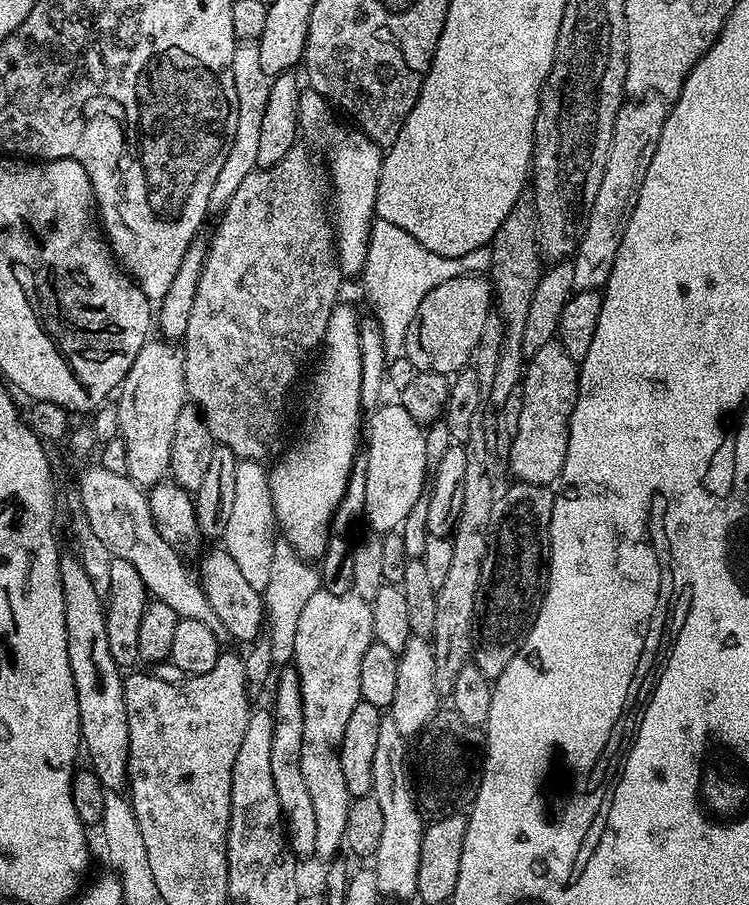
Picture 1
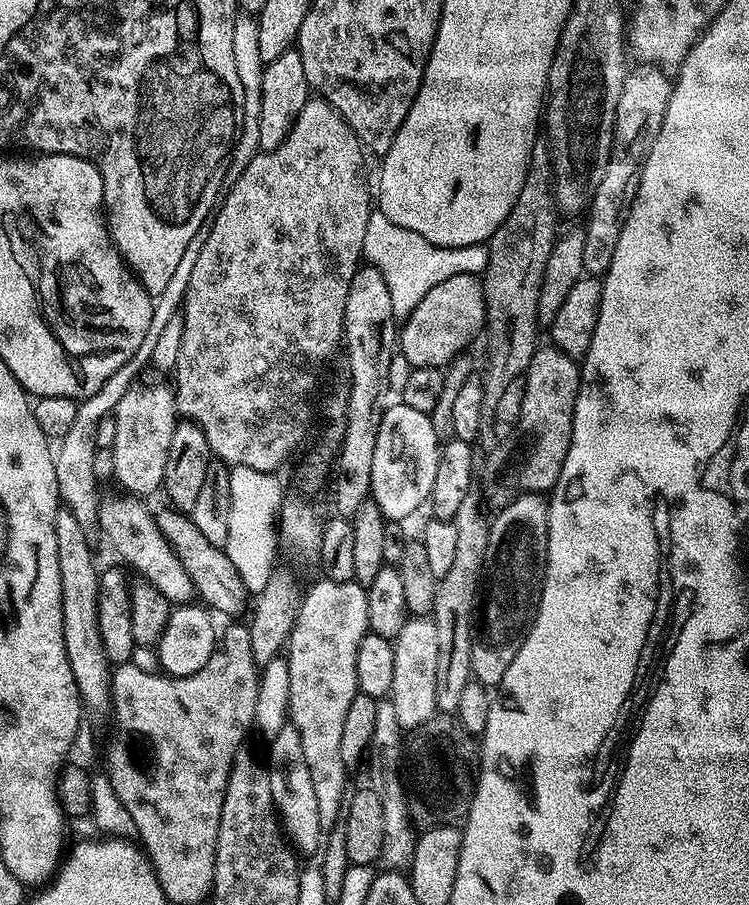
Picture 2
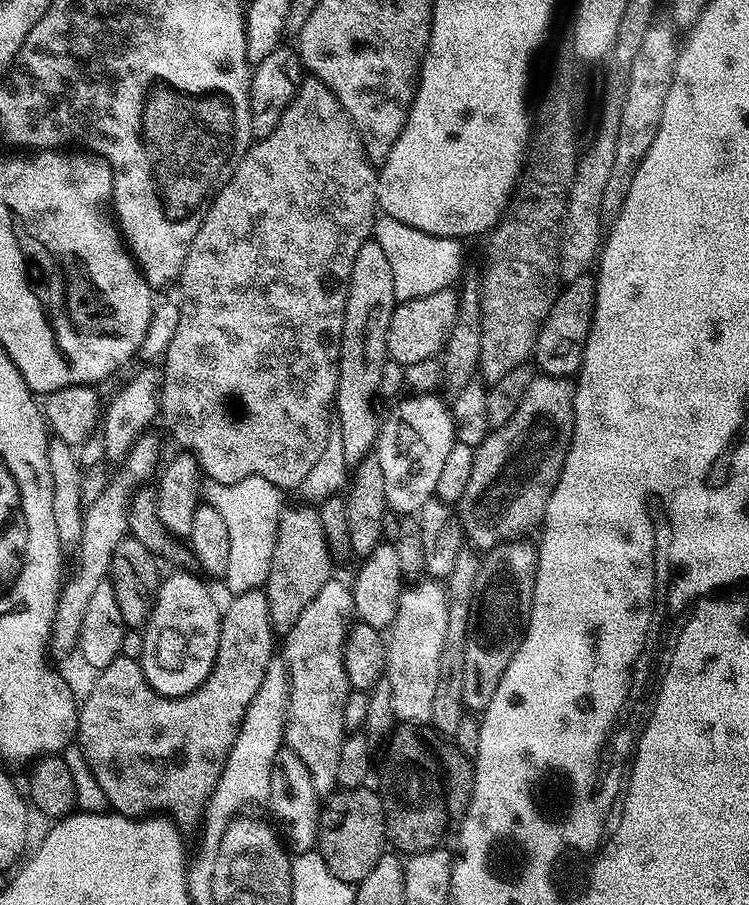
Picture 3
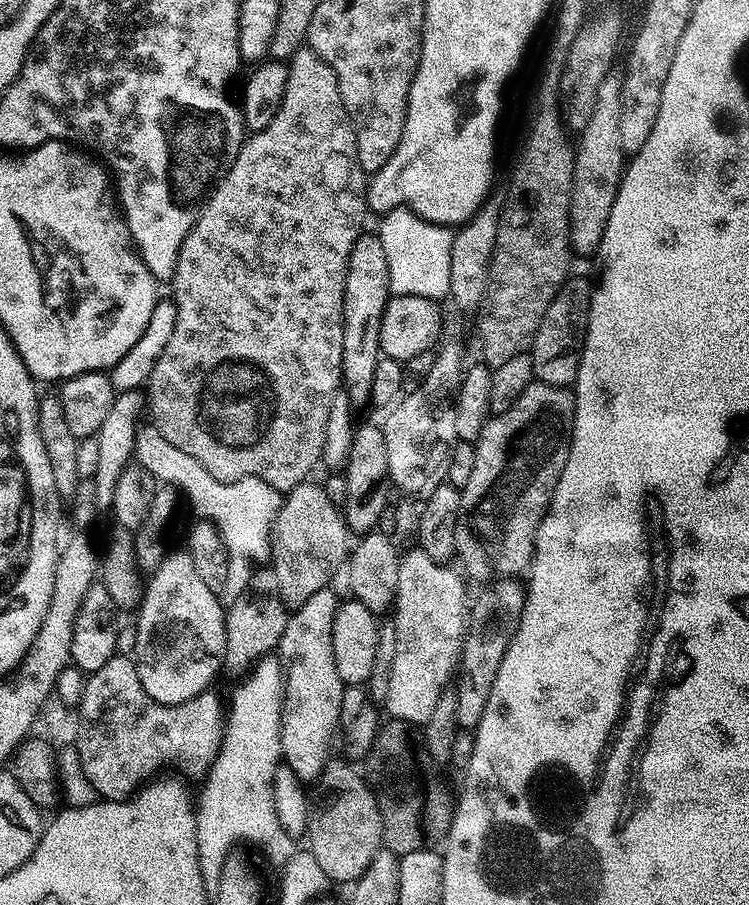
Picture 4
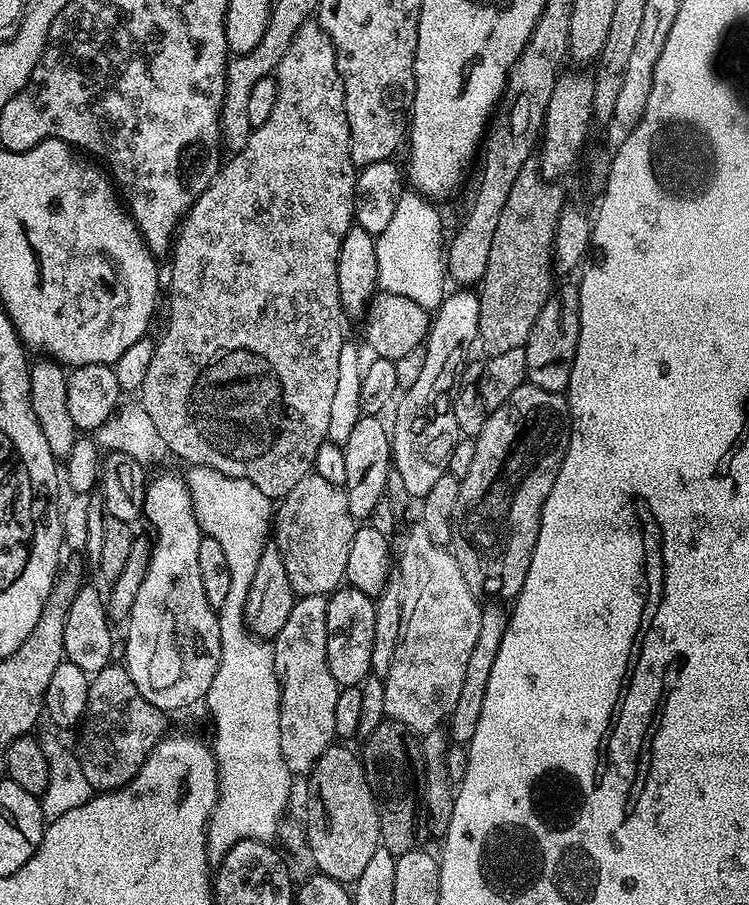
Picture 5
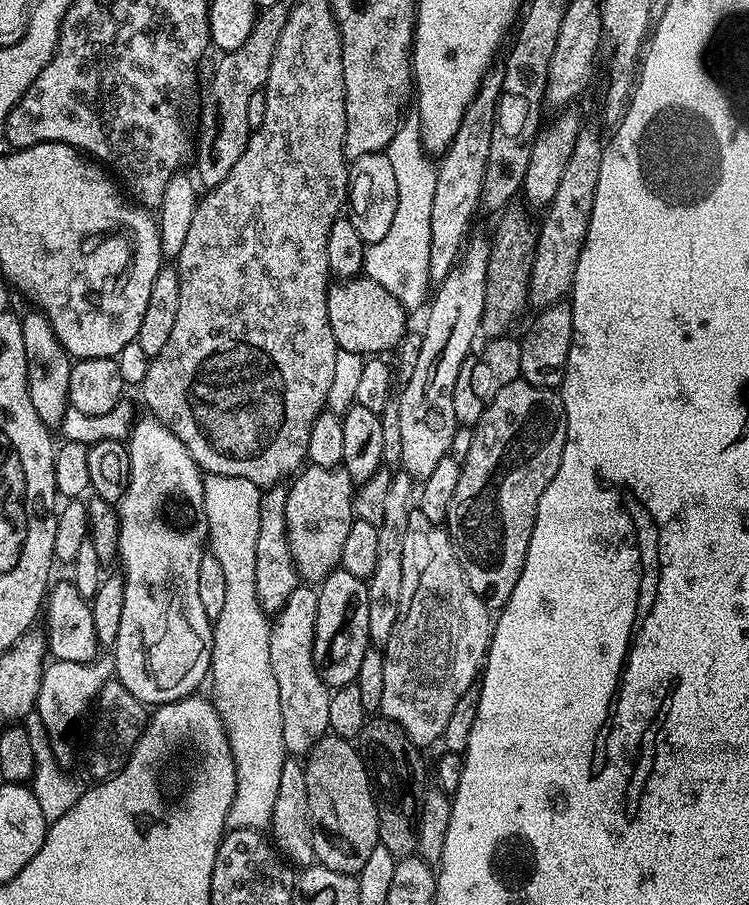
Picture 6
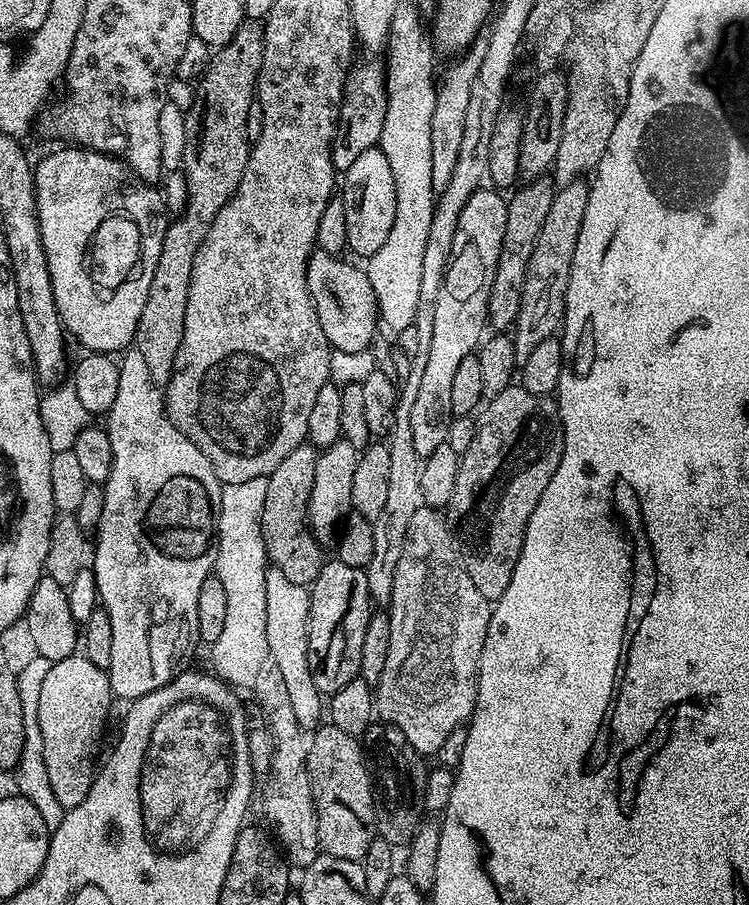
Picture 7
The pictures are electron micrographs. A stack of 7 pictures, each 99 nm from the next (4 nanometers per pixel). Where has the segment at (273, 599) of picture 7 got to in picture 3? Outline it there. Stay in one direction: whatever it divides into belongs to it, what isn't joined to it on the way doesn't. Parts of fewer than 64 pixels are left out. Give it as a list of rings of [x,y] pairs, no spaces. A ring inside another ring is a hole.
[[[333,578],[326,582],[326,586],[322,586],[322,590],[318,590],[318,594],[314,594],[314,602],[310,602],[310,606],[306,606],[306,610],[302,610],[302,615],[298,617],[298,622],[294,622],[292,629],[283,637],[284,640],[284,656],[283,663],[288,666],[288,714],[284,722],[284,744],[290,751],[296,752],[298,758],[302,760],[303,765],[310,772],[310,778],[313,780],[314,790],[320,798],[327,798],[337,791],[338,778],[338,762],[341,761],[341,753],[343,742],[346,737],[346,729],[344,719],[342,718],[342,710],[346,710],[346,698],[350,691],[348,679],[346,678],[346,666],[344,665],[344,639],[348,636],[350,621],[353,619],[354,609],[352,606],[352,590],[347,583],[343,584],[339,578]]]

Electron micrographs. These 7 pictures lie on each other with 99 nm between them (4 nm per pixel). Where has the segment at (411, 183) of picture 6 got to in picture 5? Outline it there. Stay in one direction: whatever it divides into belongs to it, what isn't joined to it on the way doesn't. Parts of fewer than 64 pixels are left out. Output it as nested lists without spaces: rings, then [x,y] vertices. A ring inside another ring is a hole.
[[[415,190],[401,192],[386,230],[376,237],[379,287],[390,294],[402,294],[429,310],[439,308],[446,295],[446,232],[444,236],[440,212],[432,204],[429,197]]]

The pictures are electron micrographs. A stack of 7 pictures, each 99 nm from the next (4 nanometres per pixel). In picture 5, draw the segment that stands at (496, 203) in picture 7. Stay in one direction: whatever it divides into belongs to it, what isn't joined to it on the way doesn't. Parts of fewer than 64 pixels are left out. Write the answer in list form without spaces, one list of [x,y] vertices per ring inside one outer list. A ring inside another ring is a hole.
[[[456,290],[456,293],[445,295],[440,301],[440,307],[435,309],[430,320],[428,338],[423,345],[426,350],[426,363],[423,364],[414,386],[403,389],[398,403],[394,409],[396,421],[391,421],[390,435],[392,437],[392,466],[395,479],[400,479],[400,484],[416,498],[430,494],[430,489],[448,472],[450,454],[454,450],[457,440],[460,439],[458,422],[454,418],[452,402],[453,392],[457,387],[456,375],[464,364],[464,351],[478,340],[478,318],[480,317],[480,297],[472,290]]]

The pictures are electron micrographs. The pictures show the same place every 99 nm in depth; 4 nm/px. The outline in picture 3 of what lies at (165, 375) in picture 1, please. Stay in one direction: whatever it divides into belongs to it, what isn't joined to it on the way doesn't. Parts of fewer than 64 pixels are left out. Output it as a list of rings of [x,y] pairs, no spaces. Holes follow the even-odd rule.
[[[144,434],[133,444],[131,451],[123,461],[124,468],[115,469],[114,475],[109,479],[106,490],[94,503],[87,505],[84,510],[84,529],[82,530],[82,542],[78,549],[80,555],[80,569],[76,576],[63,581],[60,590],[60,601],[56,603],[56,620],[52,623],[52,639],[50,648],[53,653],[68,652],[77,647],[80,638],[82,617],[86,615],[86,606],[90,602],[94,589],[98,582],[109,579],[112,566],[114,546],[122,542],[129,535],[128,507],[137,489],[145,482],[157,475],[156,459],[160,452],[156,449],[156,440],[151,434]]]

